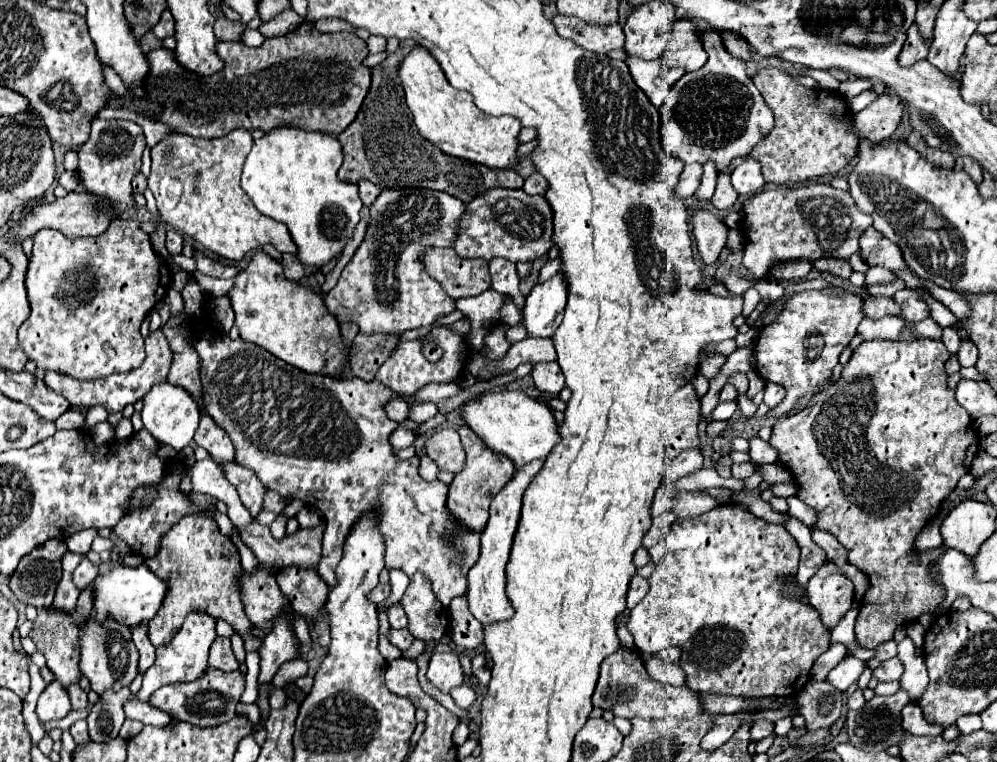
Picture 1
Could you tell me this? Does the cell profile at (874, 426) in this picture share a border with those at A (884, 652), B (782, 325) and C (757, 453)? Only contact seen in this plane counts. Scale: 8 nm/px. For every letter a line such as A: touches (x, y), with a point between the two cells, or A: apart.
A: touches (882, 642)
B: touches (821, 389)
C: touches (774, 449)

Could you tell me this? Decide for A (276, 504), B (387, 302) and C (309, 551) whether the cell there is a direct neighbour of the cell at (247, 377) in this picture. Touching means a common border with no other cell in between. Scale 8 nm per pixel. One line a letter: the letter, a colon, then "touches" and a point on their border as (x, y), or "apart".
A: touches (277, 493)
B: apart
C: touches (321, 546)

